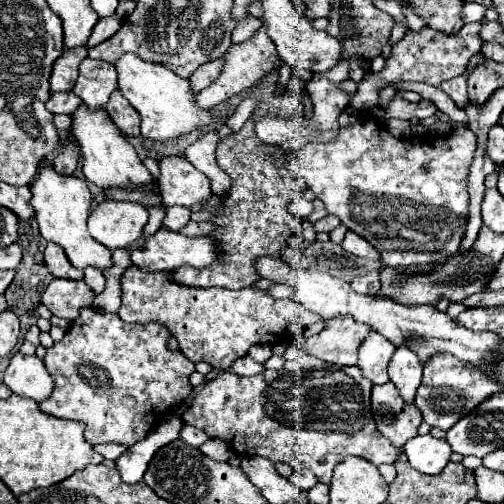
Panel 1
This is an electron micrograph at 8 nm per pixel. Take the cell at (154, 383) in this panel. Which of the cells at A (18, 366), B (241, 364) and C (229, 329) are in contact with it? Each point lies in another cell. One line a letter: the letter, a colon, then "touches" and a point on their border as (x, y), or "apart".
A: touches (52, 381)
B: apart
C: touches (145, 322)

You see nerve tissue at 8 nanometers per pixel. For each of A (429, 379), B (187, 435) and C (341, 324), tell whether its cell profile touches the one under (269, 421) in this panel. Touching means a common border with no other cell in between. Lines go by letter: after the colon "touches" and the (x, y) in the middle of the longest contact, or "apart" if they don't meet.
A: apart
B: touches (200, 429)
C: touches (328, 362)

